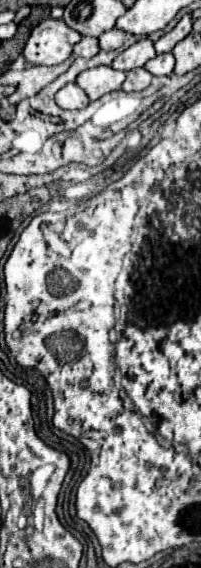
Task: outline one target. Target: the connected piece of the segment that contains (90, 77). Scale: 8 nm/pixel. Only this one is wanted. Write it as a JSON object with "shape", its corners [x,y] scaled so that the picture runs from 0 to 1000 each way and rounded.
{"shape":[[[552,116],[443,120],[383,134],[383,148],[423,158],[443,176],[483,176],[532,162],[602,155],[612,144],[622,144],[622,127],[562,123]]]}

